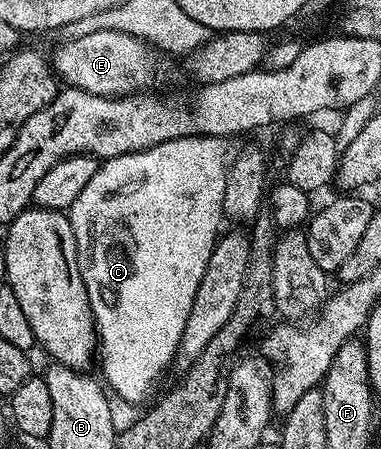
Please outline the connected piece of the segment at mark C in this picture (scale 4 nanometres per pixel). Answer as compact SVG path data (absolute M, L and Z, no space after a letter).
M193 135L161 142L157 146L146 148L144 152L130 152L124 156L114 156L111 160L104 160L97 170L97 174L93 174L93 178L89 178L89 186L85 186L85 190L81 190L77 202L73 202L69 209L73 234L77 238L79 265L83 267L85 290L89 294L89 306L95 315L97 356L101 364L103 360L104 377L102 376L102 379L116 397L119 395L121 399L128 400L131 404L139 404L142 400L147 399L150 401L156 395L154 392L155 387L159 384L159 379L166 374L167 367L171 363L173 365L176 363L179 355L179 343L185 334L185 324L189 322L189 312L193 310L193 298L197 294L197 286L201 286L205 266L213 254L215 241L221 235L221 229L224 227L222 224L225 224L223 203L225 202L229 165L233 160L231 148L227 144L230 143L222 136Z

